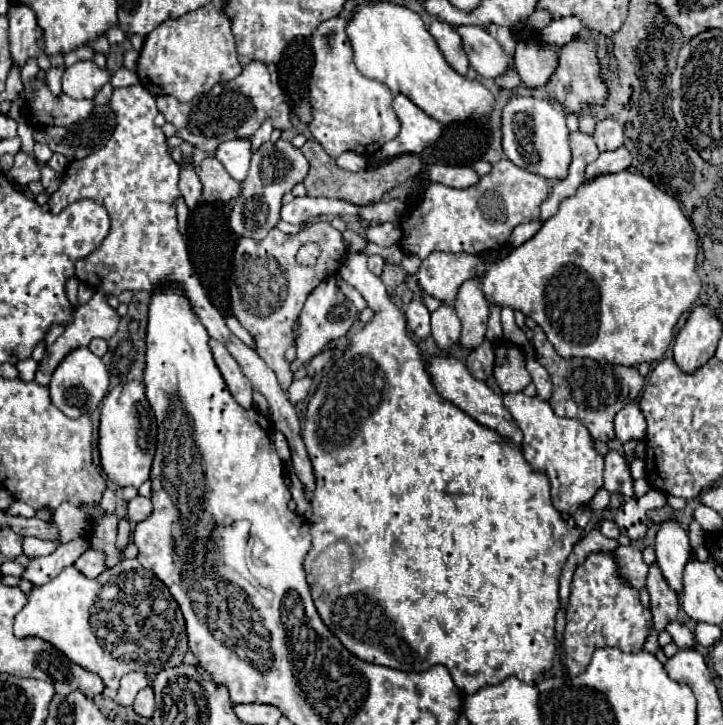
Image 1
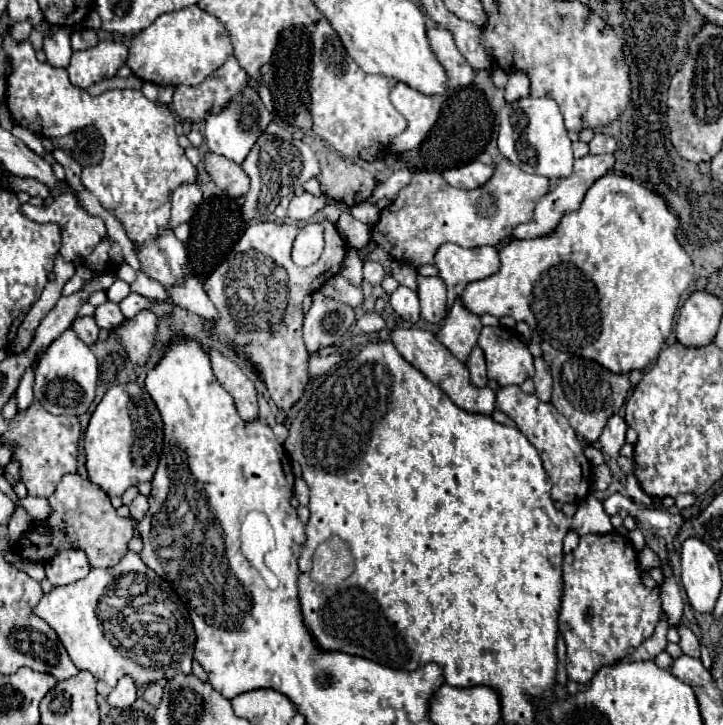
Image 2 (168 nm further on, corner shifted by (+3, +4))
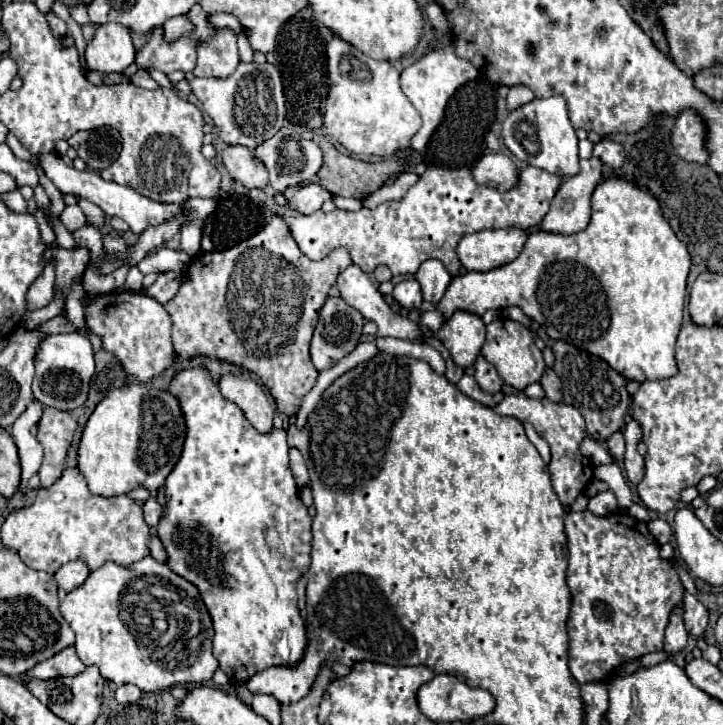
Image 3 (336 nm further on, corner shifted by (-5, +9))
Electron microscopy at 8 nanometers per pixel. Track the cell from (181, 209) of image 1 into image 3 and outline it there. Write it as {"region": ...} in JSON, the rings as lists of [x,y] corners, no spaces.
{"region":[[[192,222],[192,224],[186,224],[186,226],[180,230],[180,234],[182,234],[182,240],[180,240],[182,250],[194,256],[194,254],[200,250],[200,238],[202,238],[202,228],[200,228],[200,224],[194,224],[194,222]]]}

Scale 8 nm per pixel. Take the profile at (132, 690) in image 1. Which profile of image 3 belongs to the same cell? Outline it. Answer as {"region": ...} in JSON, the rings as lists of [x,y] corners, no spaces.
{"region":[[[124,684],[124,686],[118,686],[118,690],[116,690],[116,700],[118,700],[120,704],[134,704],[134,702],[138,702],[140,694],[142,694],[142,690],[140,690],[138,686],[134,686],[134,684]]]}

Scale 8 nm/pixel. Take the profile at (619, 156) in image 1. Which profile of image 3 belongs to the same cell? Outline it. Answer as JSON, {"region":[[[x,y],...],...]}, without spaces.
{"region":[[[586,158],[580,160],[580,174],[570,176],[562,182],[562,186],[558,188],[556,196],[552,198],[550,204],[550,212],[544,216],[540,230],[544,232],[556,232],[556,234],[576,234],[580,230],[584,230],[588,226],[588,216],[590,216],[590,196],[594,192],[594,188],[598,186],[598,182],[602,180],[602,160],[600,158]]]}

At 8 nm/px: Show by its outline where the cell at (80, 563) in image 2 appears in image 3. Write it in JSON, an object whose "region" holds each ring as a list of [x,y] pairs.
{"region":[[[72,560],[72,562],[64,564],[54,576],[56,576],[58,586],[64,588],[66,592],[70,592],[70,590],[78,588],[86,580],[88,572],[90,572],[90,568],[88,568],[88,564],[84,560]]]}

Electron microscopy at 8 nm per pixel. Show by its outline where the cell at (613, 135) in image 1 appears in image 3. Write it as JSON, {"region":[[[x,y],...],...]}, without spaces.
{"region":[[[602,138],[598,144],[594,144],[594,156],[600,158],[606,166],[620,168],[624,162],[624,148],[622,148],[622,144],[618,144],[610,138]]]}

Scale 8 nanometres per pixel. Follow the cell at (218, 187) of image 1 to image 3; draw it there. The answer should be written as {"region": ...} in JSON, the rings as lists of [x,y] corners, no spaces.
{"region":[[[228,146],[222,152],[222,162],[228,174],[242,184],[244,188],[266,188],[268,186],[268,172],[260,160],[256,160],[254,150],[244,146]]]}

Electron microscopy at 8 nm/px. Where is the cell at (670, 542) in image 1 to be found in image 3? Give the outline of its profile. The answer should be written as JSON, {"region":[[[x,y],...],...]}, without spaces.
{"region":[[[682,606],[674,608],[674,612],[670,614],[670,622],[666,626],[666,638],[664,638],[664,650],[668,654],[682,652],[686,642],[688,642],[688,632],[686,632],[682,616],[684,616],[684,608]]]}

